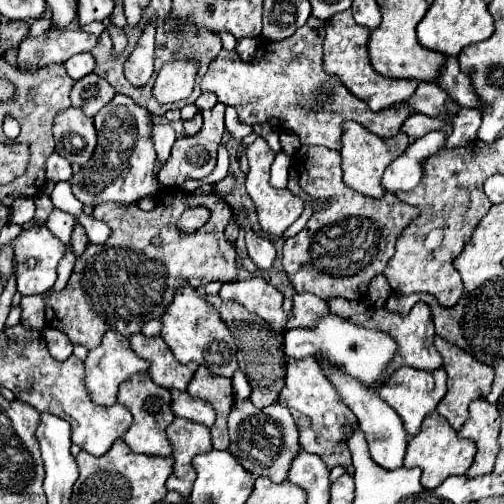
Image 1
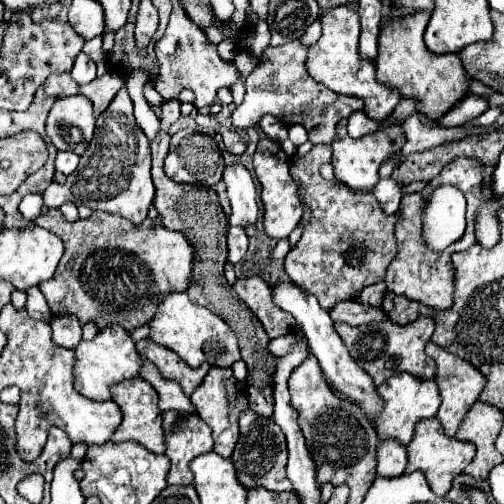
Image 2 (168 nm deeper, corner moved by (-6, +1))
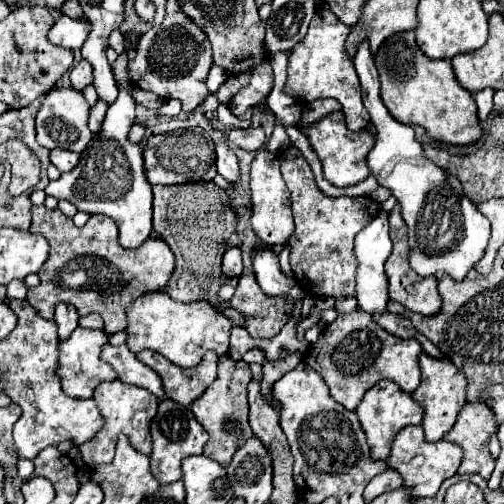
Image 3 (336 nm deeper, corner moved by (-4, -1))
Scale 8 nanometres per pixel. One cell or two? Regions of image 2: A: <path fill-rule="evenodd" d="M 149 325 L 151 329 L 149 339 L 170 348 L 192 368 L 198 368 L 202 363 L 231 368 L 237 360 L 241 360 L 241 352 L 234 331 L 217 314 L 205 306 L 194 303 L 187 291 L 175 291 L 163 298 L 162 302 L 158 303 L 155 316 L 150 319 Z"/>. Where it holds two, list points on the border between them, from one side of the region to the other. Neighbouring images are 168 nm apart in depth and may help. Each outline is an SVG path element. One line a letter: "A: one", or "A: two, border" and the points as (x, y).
A: one

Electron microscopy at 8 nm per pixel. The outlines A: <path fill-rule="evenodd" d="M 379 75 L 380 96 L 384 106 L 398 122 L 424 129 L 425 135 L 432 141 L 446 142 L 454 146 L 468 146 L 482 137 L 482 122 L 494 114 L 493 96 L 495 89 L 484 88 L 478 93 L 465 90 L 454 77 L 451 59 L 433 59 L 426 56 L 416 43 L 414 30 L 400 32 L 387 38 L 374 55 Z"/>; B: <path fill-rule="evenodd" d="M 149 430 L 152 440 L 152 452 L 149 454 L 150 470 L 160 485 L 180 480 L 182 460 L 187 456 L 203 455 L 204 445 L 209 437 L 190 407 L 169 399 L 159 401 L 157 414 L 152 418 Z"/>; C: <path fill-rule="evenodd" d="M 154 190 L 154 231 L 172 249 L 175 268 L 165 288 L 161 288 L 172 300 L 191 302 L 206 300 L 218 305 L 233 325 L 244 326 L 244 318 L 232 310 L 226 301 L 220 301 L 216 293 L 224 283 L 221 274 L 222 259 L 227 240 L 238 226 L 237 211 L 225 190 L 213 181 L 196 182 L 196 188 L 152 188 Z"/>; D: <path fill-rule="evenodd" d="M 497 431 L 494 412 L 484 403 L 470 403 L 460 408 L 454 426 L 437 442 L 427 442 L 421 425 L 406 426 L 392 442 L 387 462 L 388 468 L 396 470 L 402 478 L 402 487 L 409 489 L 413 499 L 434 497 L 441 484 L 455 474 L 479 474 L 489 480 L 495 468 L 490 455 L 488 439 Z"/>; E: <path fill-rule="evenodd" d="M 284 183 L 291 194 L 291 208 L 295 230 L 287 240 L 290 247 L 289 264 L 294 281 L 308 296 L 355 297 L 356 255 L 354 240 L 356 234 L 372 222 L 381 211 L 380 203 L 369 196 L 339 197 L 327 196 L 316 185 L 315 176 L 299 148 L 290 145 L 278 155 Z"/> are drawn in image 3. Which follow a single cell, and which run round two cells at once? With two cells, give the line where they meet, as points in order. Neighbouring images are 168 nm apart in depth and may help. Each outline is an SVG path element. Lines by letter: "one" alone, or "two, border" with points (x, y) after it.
A: two, border (474, 94), (477, 118), (481, 122)
B: one
C: one
D: two, border (443, 439), (455, 443), (462, 450), (461, 461), (456, 470), (457, 473)
E: one

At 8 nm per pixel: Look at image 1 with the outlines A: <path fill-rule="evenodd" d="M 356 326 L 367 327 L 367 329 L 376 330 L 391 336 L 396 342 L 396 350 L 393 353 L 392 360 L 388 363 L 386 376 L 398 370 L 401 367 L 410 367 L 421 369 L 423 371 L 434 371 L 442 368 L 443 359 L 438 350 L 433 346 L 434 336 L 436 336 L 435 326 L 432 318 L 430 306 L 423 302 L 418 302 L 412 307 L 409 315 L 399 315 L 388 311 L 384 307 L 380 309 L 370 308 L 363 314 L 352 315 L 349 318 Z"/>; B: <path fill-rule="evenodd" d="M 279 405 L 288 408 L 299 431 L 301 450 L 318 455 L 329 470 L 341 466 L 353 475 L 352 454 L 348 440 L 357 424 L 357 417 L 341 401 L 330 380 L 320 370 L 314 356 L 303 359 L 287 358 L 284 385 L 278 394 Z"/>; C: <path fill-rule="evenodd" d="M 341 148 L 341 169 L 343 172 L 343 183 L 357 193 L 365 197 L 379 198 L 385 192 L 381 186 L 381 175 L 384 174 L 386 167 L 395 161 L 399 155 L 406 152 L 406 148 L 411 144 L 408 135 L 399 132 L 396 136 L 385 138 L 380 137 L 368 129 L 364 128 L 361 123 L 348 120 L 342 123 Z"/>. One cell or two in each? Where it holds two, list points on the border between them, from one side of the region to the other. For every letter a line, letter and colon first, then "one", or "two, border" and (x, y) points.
A: one
B: one
C: one

